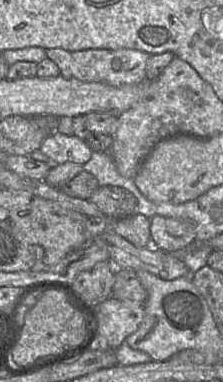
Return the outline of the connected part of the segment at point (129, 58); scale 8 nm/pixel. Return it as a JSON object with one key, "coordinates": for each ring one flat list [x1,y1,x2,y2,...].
{"coordinates":[[61,48,45,49,47,57,54,61,65,78,83,82,101,82,111,86,137,84,146,81,146,64,150,54,135,49,86,49,68,51]]}

